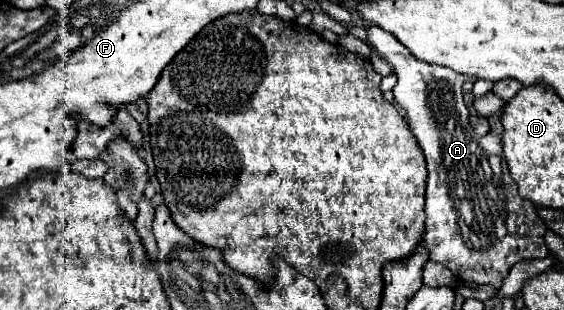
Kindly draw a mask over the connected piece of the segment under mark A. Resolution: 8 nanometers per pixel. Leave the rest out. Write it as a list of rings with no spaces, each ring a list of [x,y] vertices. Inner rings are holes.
[[[370,25],[366,33],[368,45],[390,63],[398,77],[392,89],[394,99],[406,111],[406,123],[428,163],[424,241],[430,259],[446,265],[462,281],[486,283],[500,289],[514,263],[548,255],[544,241],[546,223],[540,219],[536,207],[518,195],[502,157],[500,139],[492,133],[486,137],[474,133],[462,93],[464,75],[418,61],[394,35],[376,25]],[[490,155],[502,159],[500,175],[494,175],[488,163]],[[470,199],[482,199],[482,209],[476,203],[468,205]]]

